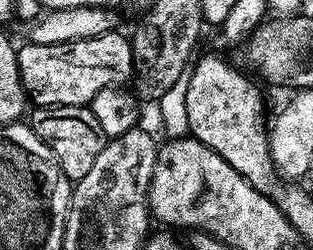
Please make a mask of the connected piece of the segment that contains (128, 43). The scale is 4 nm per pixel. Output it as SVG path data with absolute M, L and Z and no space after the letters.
M114 30L92 39L64 44L25 42L20 45L17 61L27 98L39 108L87 106L102 89L129 82L134 72L133 42L121 33Z

